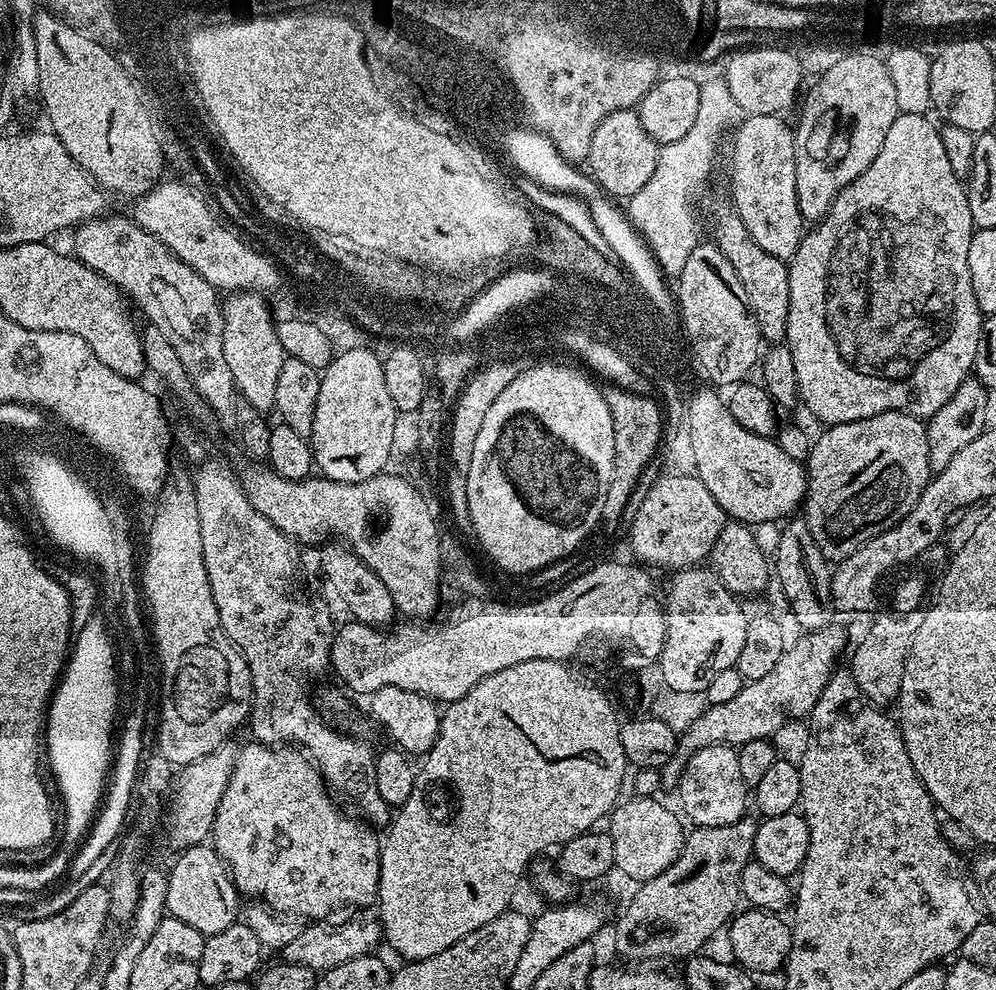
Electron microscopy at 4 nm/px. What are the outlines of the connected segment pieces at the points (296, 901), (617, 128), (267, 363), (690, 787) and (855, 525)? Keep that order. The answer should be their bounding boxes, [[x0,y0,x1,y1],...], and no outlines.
[[210,742,381,922],[586,108,660,198],[222,293,286,413],[678,744,750,828],[802,412,934,562]]

